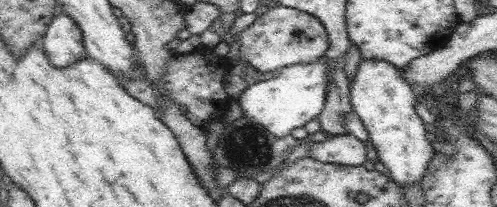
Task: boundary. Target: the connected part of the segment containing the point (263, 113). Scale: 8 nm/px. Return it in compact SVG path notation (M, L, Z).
M320 57L314 63L290 65L272 79L265 77L259 82L248 80L248 87L240 98L235 98L242 107L243 116L260 124L274 137L284 137L296 127L304 127L305 123L318 117L326 105L329 79L327 65L326 57Z

